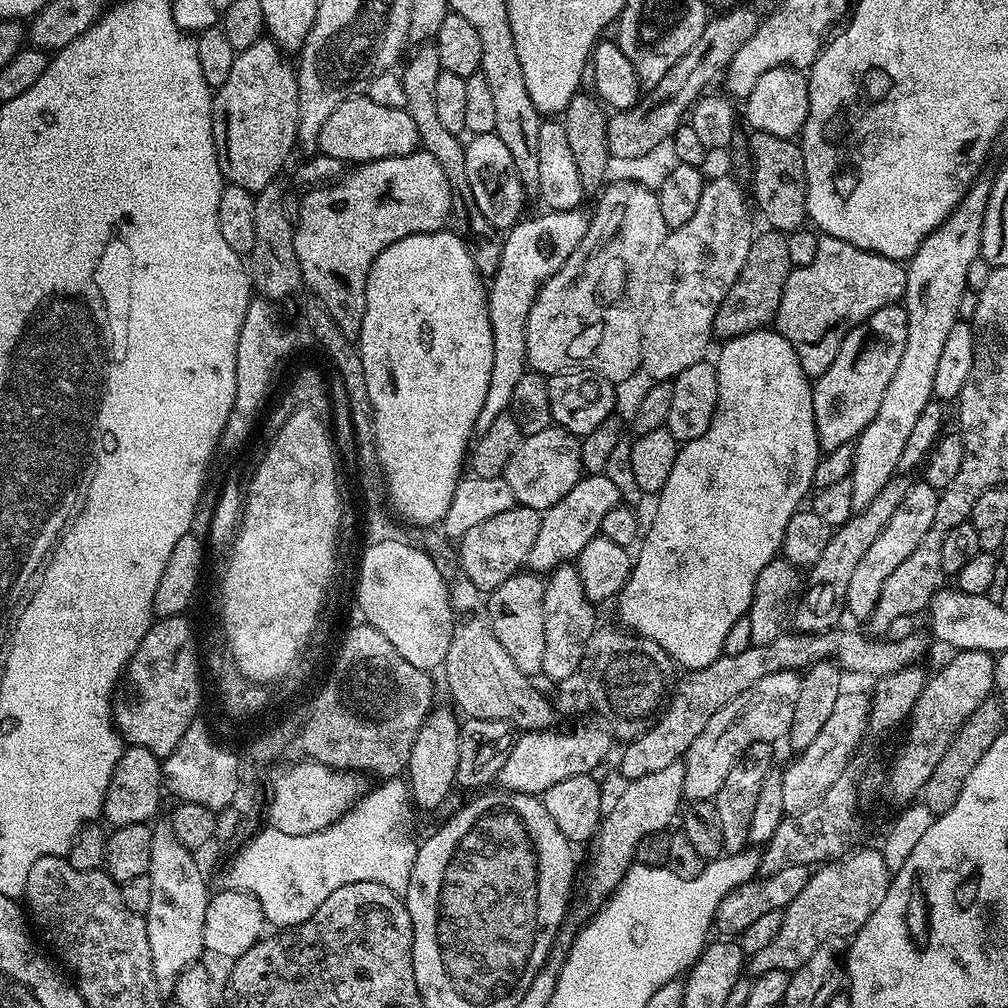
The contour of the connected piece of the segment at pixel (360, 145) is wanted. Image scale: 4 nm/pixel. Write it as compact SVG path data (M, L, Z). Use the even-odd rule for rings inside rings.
M366 94L351 96L349 100L344 100L326 118L326 122L320 131L319 151L325 156L332 156L341 162L353 160L353 165L359 166L367 164L370 160L385 160L391 156L405 156L420 148L420 139L418 138L418 126L414 126L414 118L404 108L391 108L390 106L378 106Z

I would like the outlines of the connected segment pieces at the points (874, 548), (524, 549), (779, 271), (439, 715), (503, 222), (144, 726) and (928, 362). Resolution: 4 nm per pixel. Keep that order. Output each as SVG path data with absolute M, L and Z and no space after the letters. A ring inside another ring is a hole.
M917 482L909 487L906 498L902 500L902 506L898 506L894 518L890 518L890 522L886 522L886 530L882 530L882 534L878 534L878 538L874 538L870 550L866 550L866 554L860 559L854 575L850 578L850 586L846 589L846 612L849 617L851 615L871 617L872 611L876 609L878 598L882 594L882 582L886 582L886 578L890 578L890 573L904 559L910 558L910 554L914 554L918 542L922 542L926 530L930 530L930 525L934 523L939 497L940 492L926 483Z
M517 506L510 510L502 510L502 514L494 514L494 518L486 518L486 522L478 522L478 526L466 530L466 534L459 537L460 544L460 568L463 579L474 582L482 593L493 592L506 578L516 575L527 565L530 546L534 546L534 538L538 538L538 526L540 525L541 513L534 508Z
M764 230L757 235L750 246L750 254L746 254L746 262L726 298L718 306L718 314L714 314L713 333L721 341L732 340L735 336L750 334L767 329L775 321L778 302L782 302L782 290L786 286L786 278L792 272L790 249L786 247L787 235L775 230Z
M433 707L418 730L418 738L414 738L414 750L410 750L406 783L417 809L438 807L451 794L456 784L461 721L456 720L457 713L451 707L448 708Z
M487 132L481 136L472 136L465 143L464 153L466 178L470 182L474 202L478 202L478 210L486 214L486 222L490 222L490 226L494 226L497 230L513 228L525 215L526 193L518 178L514 158L510 158L510 150L506 150L506 142L502 142L502 138L498 138L495 132Z
M183 615L157 619L152 629L142 638L138 650L128 664L112 694L112 722L117 732L129 745L150 750L158 757L169 756L182 742L182 734L192 725L200 709L200 656L196 653L196 636Z
M977 179L958 206L932 231L918 246L918 250L907 261L908 277L902 306L908 315L906 330L906 350L902 350L902 359L898 361L898 370L882 394L882 406L878 414L860 431L854 441L852 475L854 486L853 512L860 512L874 494L886 486L897 475L898 458L902 458L902 449L906 447L906 438L914 431L914 422L933 403L932 391L938 382L938 373L945 359L946 338L950 330L961 319L960 303L964 300L964 291L968 288L968 271L972 263L977 263L982 242L982 222L986 218L986 206L992 193L992 180Z

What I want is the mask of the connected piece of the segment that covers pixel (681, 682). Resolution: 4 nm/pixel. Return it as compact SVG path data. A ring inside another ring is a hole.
M845 626L828 629L827 632L797 632L789 630L782 633L774 642L753 644L751 648L742 650L742 654L721 656L710 666L691 669L679 677L668 707L664 709L656 724L646 730L636 740L629 740L623 745L624 753L620 756L620 772L625 781L646 778L646 774L654 774L657 770L666 770L666 766L677 763L690 750L690 742L702 734L706 722L726 706L742 690L750 690L754 682L762 682L762 678L770 678L770 674L807 670L813 664L835 662L845 673L857 672L860 676L879 678L889 676L903 668L911 668L924 656L928 648L929 637L917 634L910 638L902 638L902 642L894 642L887 638L871 640L860 632L851 632Z

